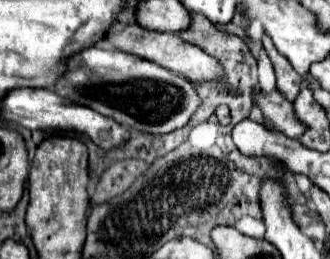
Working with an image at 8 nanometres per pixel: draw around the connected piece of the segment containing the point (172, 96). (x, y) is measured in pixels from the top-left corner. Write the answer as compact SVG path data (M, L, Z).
M90 47L68 61L68 73L58 81L56 93L112 117L120 125L128 125L128 129L156 135L182 129L202 105L192 81L136 55L104 51L100 47Z

